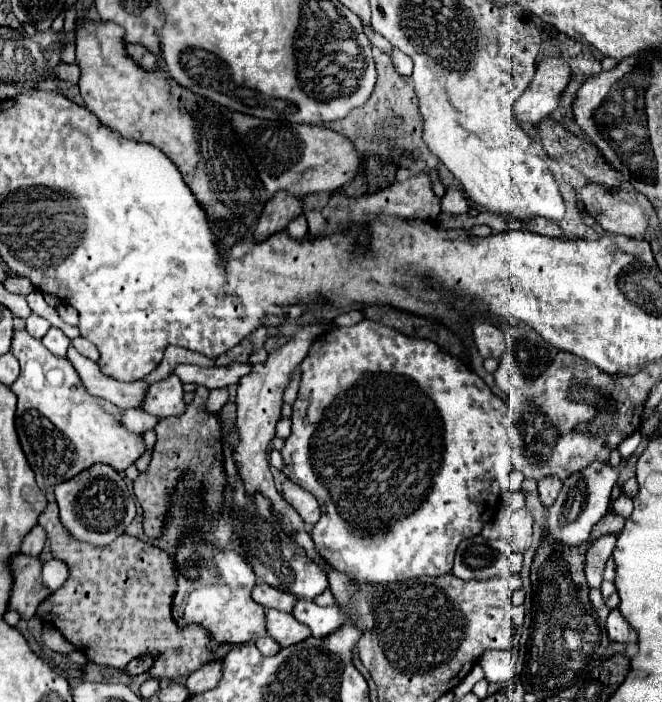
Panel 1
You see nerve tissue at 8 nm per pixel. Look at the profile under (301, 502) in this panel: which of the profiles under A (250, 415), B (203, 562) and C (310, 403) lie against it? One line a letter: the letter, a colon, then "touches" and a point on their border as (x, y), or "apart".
A: touches (294, 509)
B: apart
C: touches (312, 495)

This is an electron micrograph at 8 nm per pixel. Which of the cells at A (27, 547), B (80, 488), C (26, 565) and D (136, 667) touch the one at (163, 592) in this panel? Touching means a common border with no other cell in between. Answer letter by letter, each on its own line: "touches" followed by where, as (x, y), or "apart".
A: touches (44, 530)
B: touches (78, 539)
C: touches (41, 603)
D: touches (140, 657)

